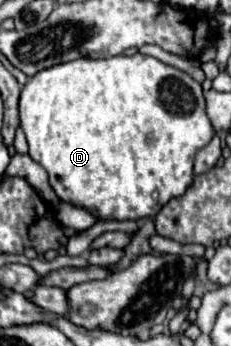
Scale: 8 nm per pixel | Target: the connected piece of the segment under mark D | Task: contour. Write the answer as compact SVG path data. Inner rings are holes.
M134 54L134 56L112 56L112 58L80 58L80 60L72 60L66 64L56 64L52 68L46 68L42 72L38 72L36 76L32 76L26 86L22 88L20 94L20 124L26 132L26 140L28 140L28 154L32 156L32 160L36 160L50 176L50 184L54 188L54 192L58 194L60 200L64 202L72 202L74 206L86 208L90 210L94 216L98 216L100 220L136 220L136 218L152 218L156 216L164 204L168 204L168 200L182 196L186 192L186 188L192 184L192 162L194 162L194 154L212 140L214 136L214 128L212 122L206 116L206 100L202 94L202 86L188 76L186 72L172 68L152 56L144 56L144 54Z

